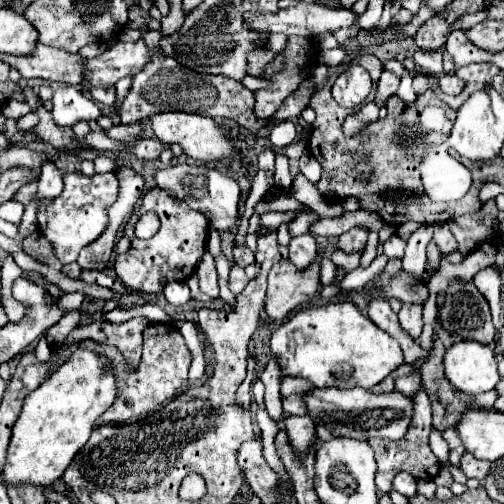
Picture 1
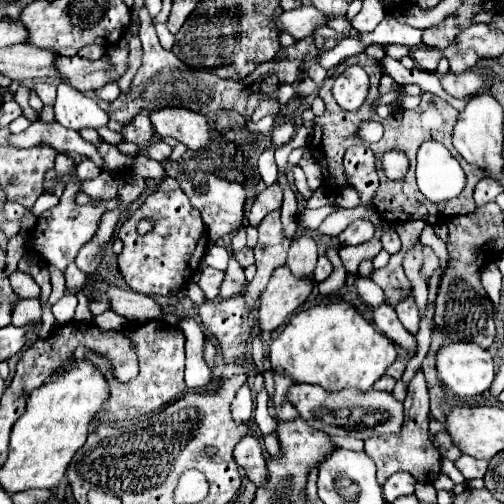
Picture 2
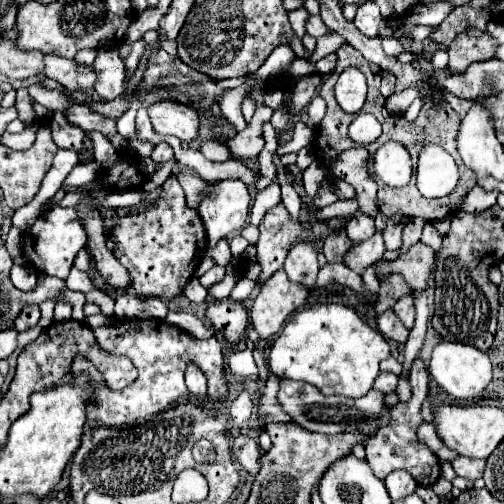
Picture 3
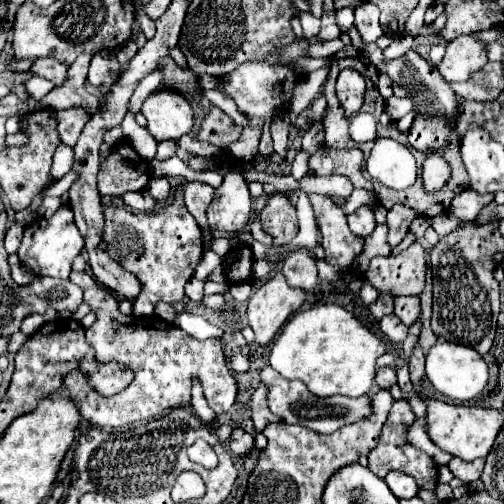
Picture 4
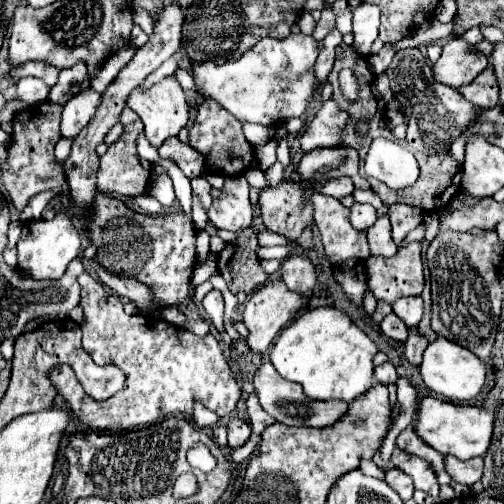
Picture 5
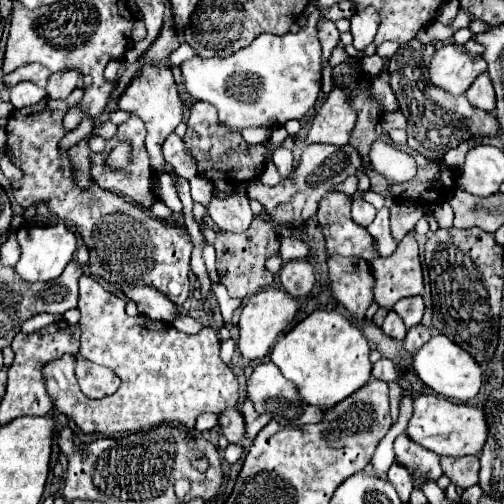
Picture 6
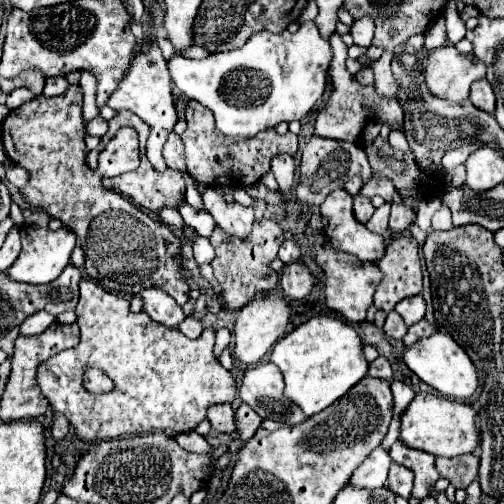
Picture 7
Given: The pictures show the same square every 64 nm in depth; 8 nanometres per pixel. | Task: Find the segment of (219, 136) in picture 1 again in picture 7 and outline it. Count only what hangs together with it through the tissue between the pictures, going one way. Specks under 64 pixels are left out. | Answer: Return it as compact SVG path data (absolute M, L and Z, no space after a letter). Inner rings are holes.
M152 40L152 42L146 42L144 48L140 48L132 62L130 62L130 68L126 70L126 74L122 76L122 80L118 82L116 90L110 94L108 98L108 106L114 108L114 110L132 110L134 114L138 114L154 132L150 132L150 138L148 138L148 144L146 144L146 156L150 160L150 164L154 164L158 170L166 170L166 164L164 164L164 158L162 158L162 146L168 138L168 134L172 132L178 116L176 116L176 110L174 110L174 98L172 98L172 80L168 76L168 70L164 68L164 56L158 48L158 44Z

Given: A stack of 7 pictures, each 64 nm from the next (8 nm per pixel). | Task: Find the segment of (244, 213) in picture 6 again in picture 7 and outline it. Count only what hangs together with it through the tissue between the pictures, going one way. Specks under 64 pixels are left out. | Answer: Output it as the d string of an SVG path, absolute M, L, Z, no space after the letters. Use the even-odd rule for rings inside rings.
M206 188L202 194L204 208L214 216L216 224L226 232L236 238L244 238L252 232L254 226L254 210L246 208L238 202L224 202L222 188Z

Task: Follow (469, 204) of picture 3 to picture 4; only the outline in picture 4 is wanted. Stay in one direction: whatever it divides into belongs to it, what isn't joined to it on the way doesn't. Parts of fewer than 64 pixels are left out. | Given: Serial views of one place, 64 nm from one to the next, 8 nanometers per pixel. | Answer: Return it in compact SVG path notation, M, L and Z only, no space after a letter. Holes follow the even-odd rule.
M466 189L452 200L452 214L462 220L472 220L478 214L480 206L486 202L492 202L494 196L492 193L488 196L480 196L480 194L474 194L474 190Z

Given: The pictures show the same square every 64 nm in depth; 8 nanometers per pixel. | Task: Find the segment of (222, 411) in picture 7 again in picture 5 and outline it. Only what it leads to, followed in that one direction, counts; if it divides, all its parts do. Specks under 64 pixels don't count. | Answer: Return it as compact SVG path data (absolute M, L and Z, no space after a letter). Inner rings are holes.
M230 418L228 420L228 446L236 448L242 446L250 438L250 426L242 418Z

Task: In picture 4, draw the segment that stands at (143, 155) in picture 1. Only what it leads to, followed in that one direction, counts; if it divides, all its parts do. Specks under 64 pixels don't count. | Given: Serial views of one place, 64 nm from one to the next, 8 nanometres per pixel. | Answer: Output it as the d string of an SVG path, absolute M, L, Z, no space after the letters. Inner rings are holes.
M164 140L164 142L158 144L158 154L156 154L156 158L158 158L158 160L168 160L168 158L172 158L176 152L178 152L176 140Z

